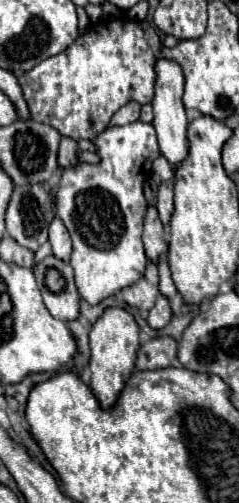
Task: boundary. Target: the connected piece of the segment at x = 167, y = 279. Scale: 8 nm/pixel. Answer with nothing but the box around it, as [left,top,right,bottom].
[157,254,177,300]

